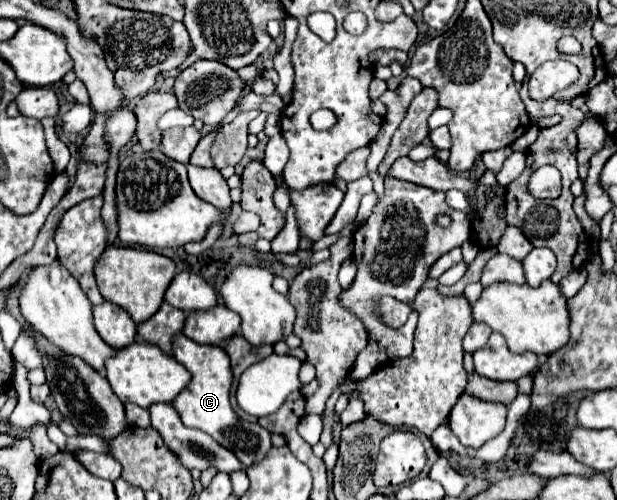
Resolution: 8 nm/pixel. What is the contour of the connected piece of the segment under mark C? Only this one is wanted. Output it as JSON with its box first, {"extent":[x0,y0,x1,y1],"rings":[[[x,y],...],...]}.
{"extent":[172,334,270,468],"rings":[[[184,334],[176,336],[172,356],[192,372],[192,384],[172,402],[172,406],[178,410],[182,422],[190,428],[204,430],[210,434],[218,444],[228,448],[236,454],[236,458],[242,462],[244,468],[262,462],[270,448],[270,432],[258,424],[240,422],[236,412],[230,406],[230,386],[232,386],[232,370],[230,370],[230,358],[220,346],[204,346],[198,344]]]}

